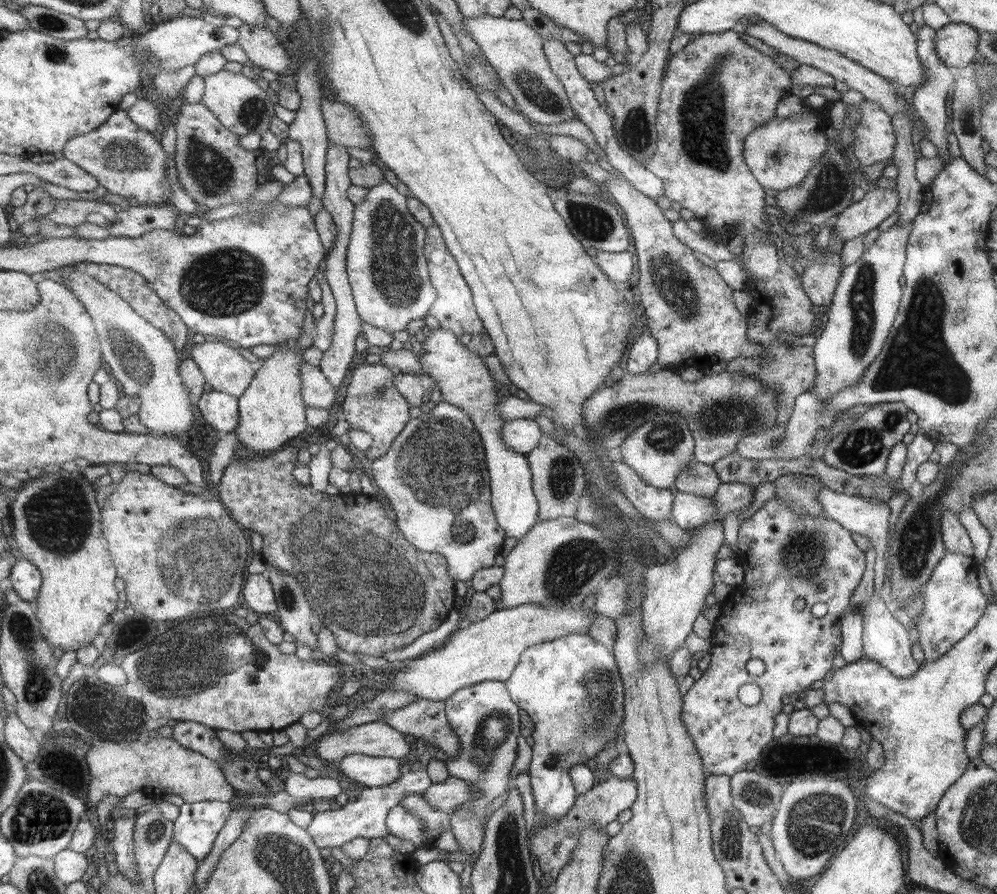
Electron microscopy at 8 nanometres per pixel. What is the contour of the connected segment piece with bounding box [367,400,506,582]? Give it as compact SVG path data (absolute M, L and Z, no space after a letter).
M443 400L431 405L428 413L410 420L391 450L370 462L367 471L377 490L395 510L396 523L406 539L423 552L442 554L449 561L450 575L455 580L471 580L477 570L493 567L506 532L497 523L490 504L490 477L482 436L463 409Z

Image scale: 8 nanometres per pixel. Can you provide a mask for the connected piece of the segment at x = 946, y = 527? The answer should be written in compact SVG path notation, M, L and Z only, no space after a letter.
M946 510L940 515L939 522L945 552L961 553L972 558L973 544L957 516Z

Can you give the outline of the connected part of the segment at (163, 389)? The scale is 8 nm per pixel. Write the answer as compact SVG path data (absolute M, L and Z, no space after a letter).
M63 267L55 273L63 278L66 285L83 301L90 315L93 317L95 328L102 342L104 360L112 370L112 376L121 385L124 396L138 396L141 398L140 417L142 423L150 428L151 434L165 435L169 437L185 436L195 426L195 410L193 404L197 401L192 392L187 388L180 372L180 361L177 349L173 341L147 322L138 312L116 292L109 290L104 284L85 273L79 273L75 267Z

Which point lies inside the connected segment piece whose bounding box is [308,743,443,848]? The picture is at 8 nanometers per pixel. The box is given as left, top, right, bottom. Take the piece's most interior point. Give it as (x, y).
(366, 817)

